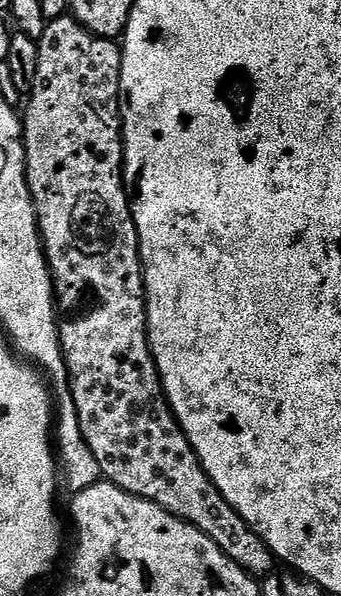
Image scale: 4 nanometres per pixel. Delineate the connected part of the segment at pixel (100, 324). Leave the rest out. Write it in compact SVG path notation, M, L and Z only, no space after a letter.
M64 16L50 21L46 25L43 36L37 43L39 48L39 68L35 72L33 90L27 95L29 107L23 110L23 145L25 148L25 171L29 176L29 191L33 196L33 203L37 209L37 226L41 230L41 242L45 245L45 259L49 262L49 271L53 273L53 292L57 296L57 312L61 324L61 347L65 363L69 369L69 390L75 400L75 408L79 412L79 426L83 428L83 436L87 440L90 452L99 460L101 477L106 482L113 482L123 492L131 492L143 500L151 500L159 504L167 512L179 516L184 522L190 522L199 528L239 568L254 576L272 575L275 568L275 559L271 548L267 548L265 541L253 531L227 504L227 500L215 488L215 484L207 476L199 456L193 450L193 445L187 440L183 428L177 422L173 409L169 406L169 399L165 396L165 389L161 386L161 377L153 359L153 350L149 347L149 317L145 311L145 272L141 264L141 245L137 239L137 229L133 219L133 207L130 195L127 193L123 167L125 165L125 143L121 128L121 46L114 39L101 38L92 34L86 26L82 26L76 18Z

